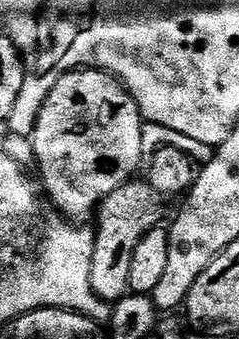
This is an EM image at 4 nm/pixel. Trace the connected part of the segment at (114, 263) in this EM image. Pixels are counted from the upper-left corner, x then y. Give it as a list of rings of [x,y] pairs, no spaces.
[[[134,178],[128,184],[119,186],[115,194],[102,200],[96,213],[97,236],[91,240],[91,259],[89,277],[91,286],[100,300],[116,302],[130,295],[129,275],[131,274],[131,254],[135,246],[152,228],[161,221],[161,204],[163,198],[144,179]]]

